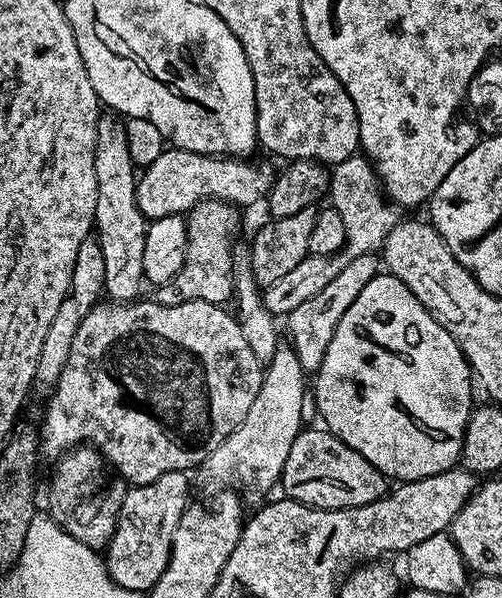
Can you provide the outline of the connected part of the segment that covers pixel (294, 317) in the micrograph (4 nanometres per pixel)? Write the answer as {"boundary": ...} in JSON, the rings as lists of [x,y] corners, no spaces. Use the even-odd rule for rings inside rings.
{"boundary":[[[376,254],[360,255],[355,257],[355,261],[343,265],[341,272],[325,286],[320,293],[315,293],[315,297],[310,297],[299,305],[287,316],[289,323],[288,342],[293,348],[295,357],[299,357],[299,365],[303,365],[306,373],[316,373],[321,367],[323,353],[327,351],[327,345],[331,343],[331,337],[347,309],[351,309],[355,297],[363,293],[363,285],[371,281],[379,273],[379,259]]]}

